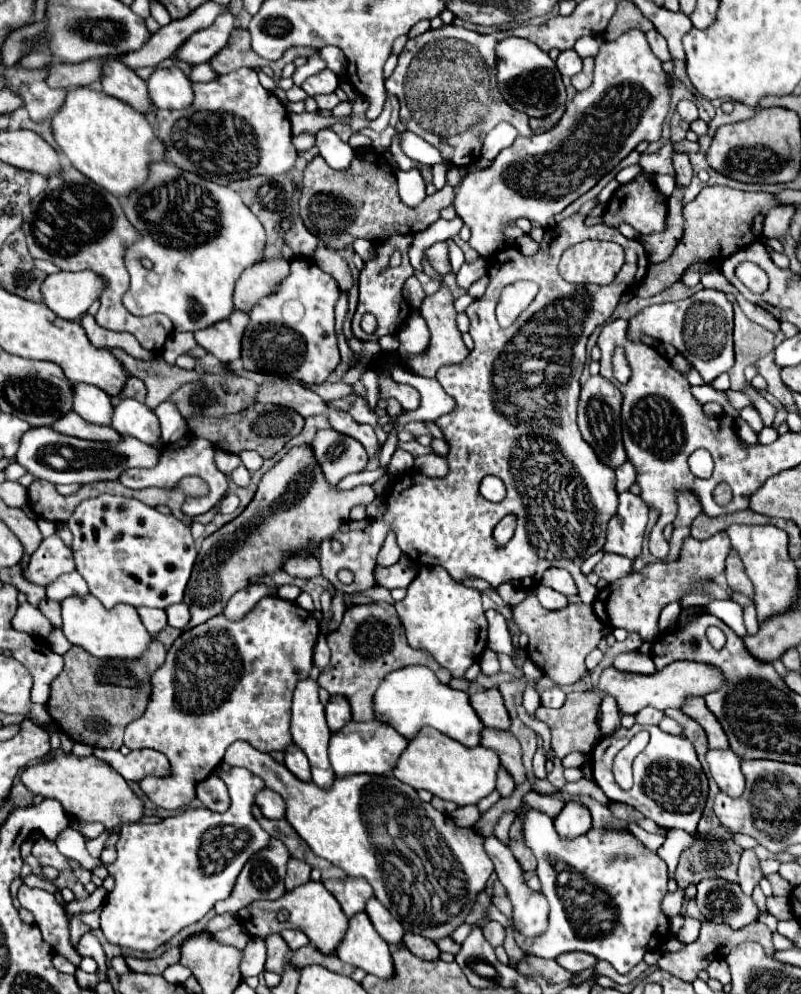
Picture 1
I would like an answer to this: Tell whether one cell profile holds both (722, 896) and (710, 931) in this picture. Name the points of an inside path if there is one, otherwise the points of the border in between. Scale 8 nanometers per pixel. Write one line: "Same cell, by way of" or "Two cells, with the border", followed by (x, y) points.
Two cells, with the border (696, 898), (701, 914), (710, 921), (724, 922), (726, 925), (731, 926), (731, 928), (741, 929), (743, 926), (759, 920)

